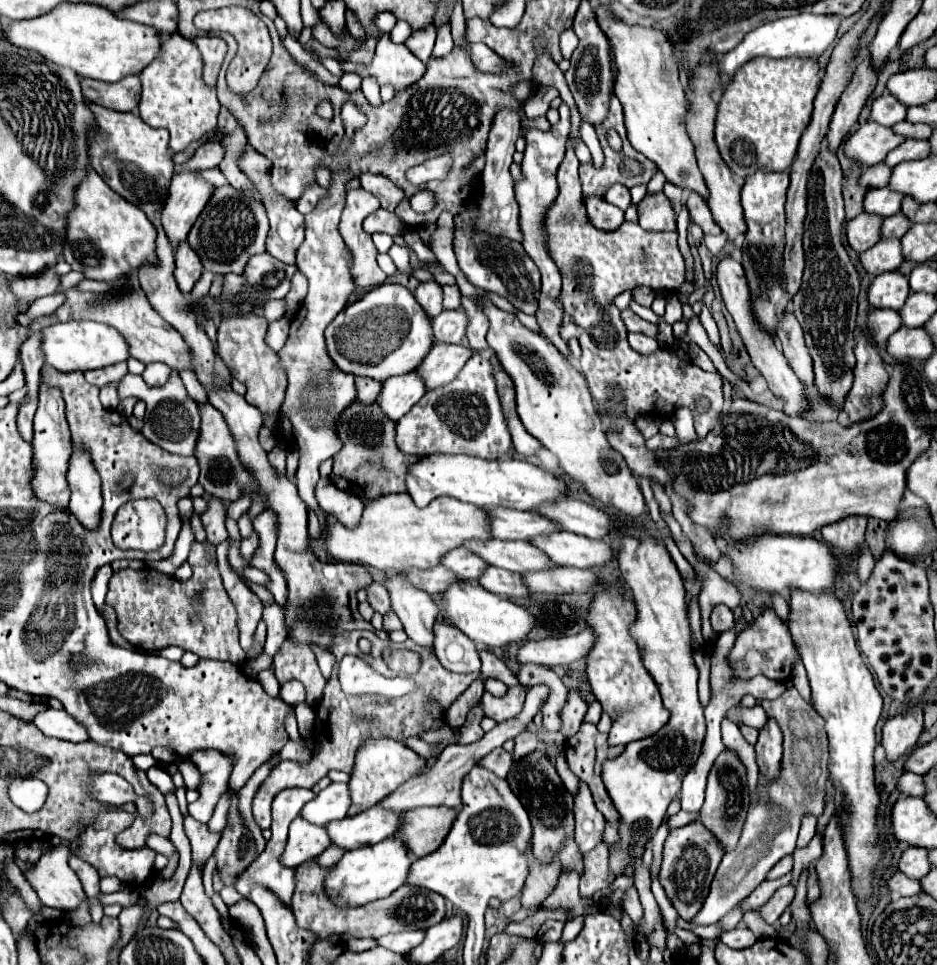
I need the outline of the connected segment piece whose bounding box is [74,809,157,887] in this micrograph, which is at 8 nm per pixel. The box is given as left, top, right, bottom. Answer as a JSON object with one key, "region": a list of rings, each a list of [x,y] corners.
{"region":[[[119,809],[119,811],[101,811],[99,815],[95,815],[93,823],[87,827],[85,835],[81,837],[81,847],[74,854],[88,863],[93,863],[99,869],[101,877],[115,875],[117,879],[121,879],[127,885],[133,885],[133,887],[145,885],[147,879],[153,873],[153,861],[155,861],[157,853],[153,849],[149,849],[149,847],[125,849],[115,841],[115,835],[125,831],[131,823],[133,823],[133,815],[123,811],[123,809]]]}

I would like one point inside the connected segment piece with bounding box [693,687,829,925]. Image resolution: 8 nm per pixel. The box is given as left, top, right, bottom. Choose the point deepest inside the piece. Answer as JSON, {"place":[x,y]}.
{"place":[770,831]}

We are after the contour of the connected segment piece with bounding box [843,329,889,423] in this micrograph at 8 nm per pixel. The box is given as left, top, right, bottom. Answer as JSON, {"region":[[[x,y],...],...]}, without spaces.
{"region":[[[857,329],[855,339],[857,339],[857,345],[853,349],[857,359],[853,369],[855,381],[843,405],[843,411],[849,415],[851,423],[865,421],[867,417],[873,417],[873,413],[879,413],[881,391],[889,377],[883,367],[883,359],[871,345],[869,337],[861,329]]]}

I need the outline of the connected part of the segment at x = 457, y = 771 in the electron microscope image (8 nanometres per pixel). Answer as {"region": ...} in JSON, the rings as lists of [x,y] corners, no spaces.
{"region":[[[535,685],[529,689],[527,699],[525,699],[525,707],[523,713],[519,713],[519,717],[515,721],[503,721],[499,723],[493,731],[485,733],[485,737],[477,743],[471,745],[447,745],[441,751],[439,761],[435,761],[435,769],[431,769],[431,773],[427,777],[413,777],[407,783],[403,783],[399,789],[395,789],[391,795],[387,795],[379,805],[387,811],[393,813],[403,813],[403,811],[411,811],[417,807],[437,807],[437,805],[445,805],[445,807],[453,807],[459,809],[459,781],[463,781],[463,773],[467,773],[467,769],[471,769],[471,765],[475,765],[475,761],[481,761],[487,753],[491,753],[495,747],[501,747],[507,739],[517,737],[525,725],[529,725],[533,721],[533,717],[537,715],[543,699],[549,695],[549,689],[545,685]]]}

